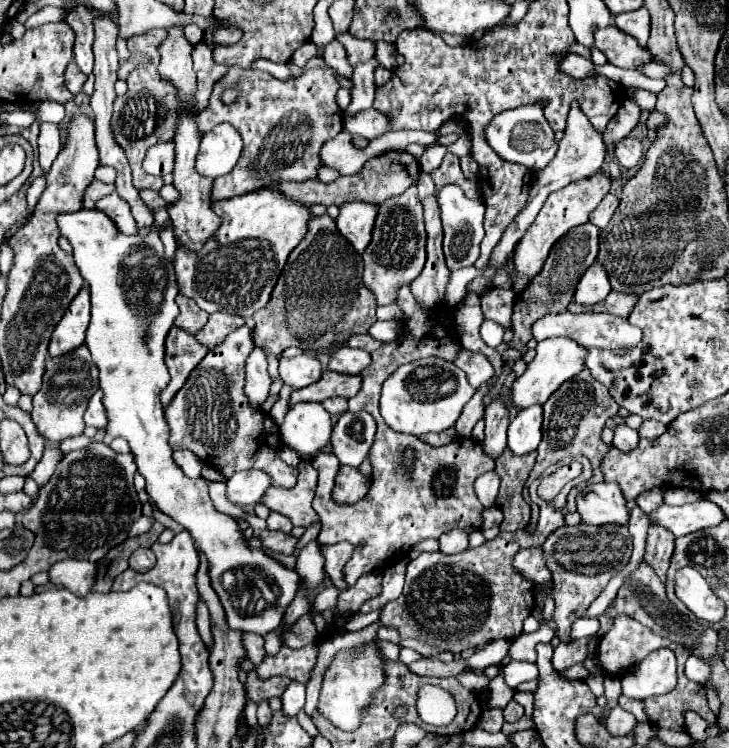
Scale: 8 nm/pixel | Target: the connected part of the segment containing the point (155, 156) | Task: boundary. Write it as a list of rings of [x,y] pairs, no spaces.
[[[174,142],[156,144],[144,158],[144,170],[154,176],[166,176],[174,168]]]

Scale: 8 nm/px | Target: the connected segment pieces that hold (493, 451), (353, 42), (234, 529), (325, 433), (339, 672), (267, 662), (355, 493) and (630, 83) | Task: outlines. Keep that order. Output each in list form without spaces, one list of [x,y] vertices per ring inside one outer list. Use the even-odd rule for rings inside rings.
[[[492,398],[492,402],[486,406],[484,422],[486,422],[486,430],[484,430],[486,438],[482,448],[484,452],[488,452],[488,456],[496,458],[506,448],[506,430],[510,424],[508,406],[504,404],[502,398]]]
[[[346,32],[346,34],[338,34],[336,40],[346,48],[350,66],[356,66],[358,62],[370,60],[370,58],[374,56],[374,44],[372,44],[370,40],[358,40],[358,38],[352,38],[350,32]]]
[[[98,208],[60,216],[58,226],[60,234],[72,244],[76,266],[90,286],[92,320],[86,332],[86,346],[92,352],[92,362],[100,370],[100,388],[104,392],[104,406],[108,414],[106,434],[110,438],[122,436],[128,440],[138,472],[146,478],[146,492],[150,498],[166,516],[182,524],[192,534],[196,546],[206,554],[208,576],[226,610],[228,626],[232,630],[266,636],[280,626],[288,604],[296,598],[300,590],[300,576],[296,570],[290,570],[268,556],[262,548],[252,550],[238,522],[214,508],[208,498],[208,480],[186,478],[172,460],[168,424],[160,404],[160,394],[170,382],[170,374],[164,364],[164,340],[178,314],[178,306],[174,302],[178,286],[174,266],[164,256],[158,232],[152,230],[152,236],[124,236]],[[240,568],[260,570],[262,574],[272,576],[274,584],[280,588],[276,602],[264,602],[264,608],[258,608],[258,612],[242,614],[236,610],[230,594],[222,588],[222,574],[226,570]]]
[[[318,402],[292,404],[280,426],[282,440],[300,454],[314,456],[318,448],[330,442],[332,418]]]
[[[376,638],[370,642],[362,642],[354,648],[340,650],[324,672],[324,680],[320,688],[320,704],[318,704],[320,714],[340,730],[356,730],[362,724],[364,712],[370,706],[374,692],[384,684],[386,678],[382,668],[384,660],[386,658]]]
[[[318,636],[314,642],[302,646],[302,648],[288,648],[282,646],[278,656],[274,658],[264,658],[262,666],[256,670],[260,678],[270,678],[270,676],[286,676],[294,682],[308,684],[312,670],[318,660],[318,650],[322,644],[324,636]]]
[[[340,466],[332,496],[340,504],[354,504],[360,498],[364,498],[364,494],[368,492],[368,486],[370,486],[370,480],[362,476],[356,468]]]
[[[605,63],[602,66],[595,65],[595,70],[596,74],[604,75],[626,88],[635,87],[658,94],[665,87],[664,79],[652,79],[637,70],[625,70],[610,63]]]

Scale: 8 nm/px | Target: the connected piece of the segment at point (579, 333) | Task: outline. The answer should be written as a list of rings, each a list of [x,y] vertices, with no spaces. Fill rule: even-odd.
[[[562,312],[562,314],[548,314],[544,318],[540,318],[540,322],[536,322],[536,326],[532,328],[534,338],[546,340],[552,336],[570,336],[574,338],[580,346],[584,348],[602,348],[602,350],[610,350],[616,356],[624,356],[628,350],[632,350],[642,340],[643,333],[636,326],[632,326],[626,318],[614,316],[614,314],[570,314],[570,312]]]

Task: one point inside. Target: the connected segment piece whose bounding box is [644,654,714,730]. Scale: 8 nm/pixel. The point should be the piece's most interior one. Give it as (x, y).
(668, 711)

